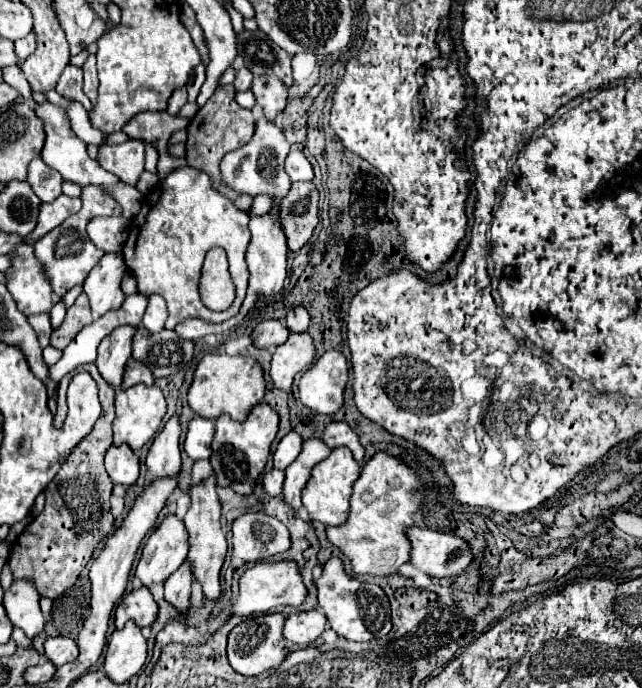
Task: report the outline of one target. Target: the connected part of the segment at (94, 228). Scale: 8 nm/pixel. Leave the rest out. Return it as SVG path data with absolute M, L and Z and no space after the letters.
M124 216L112 218L92 218L88 222L88 236L96 248L104 252L120 252L126 242L128 220Z

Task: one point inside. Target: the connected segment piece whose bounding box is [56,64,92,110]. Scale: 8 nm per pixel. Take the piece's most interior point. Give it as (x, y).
(69, 85)

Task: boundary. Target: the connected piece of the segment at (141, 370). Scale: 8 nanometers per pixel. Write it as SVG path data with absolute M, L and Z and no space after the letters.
M130 360L126 364L126 372L124 372L124 382L122 382L122 390L134 386L134 384L140 384L144 382L146 386L152 386L154 384L154 378L152 378L152 372L142 364L142 362L134 362Z

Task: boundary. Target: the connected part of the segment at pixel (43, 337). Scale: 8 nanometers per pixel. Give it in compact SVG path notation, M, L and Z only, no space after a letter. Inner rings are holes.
M42 312L42 314L32 314L28 316L28 322L32 324L36 336L38 336L38 342L42 348L48 346L50 342L50 334L52 334L52 324L50 324L50 314L48 312Z

